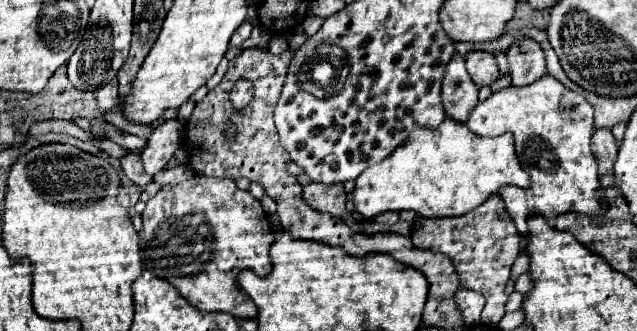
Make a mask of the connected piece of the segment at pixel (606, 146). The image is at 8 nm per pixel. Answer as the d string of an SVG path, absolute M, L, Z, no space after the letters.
M597 128L591 136L591 150L597 160L613 160L617 152L617 140L609 128Z

